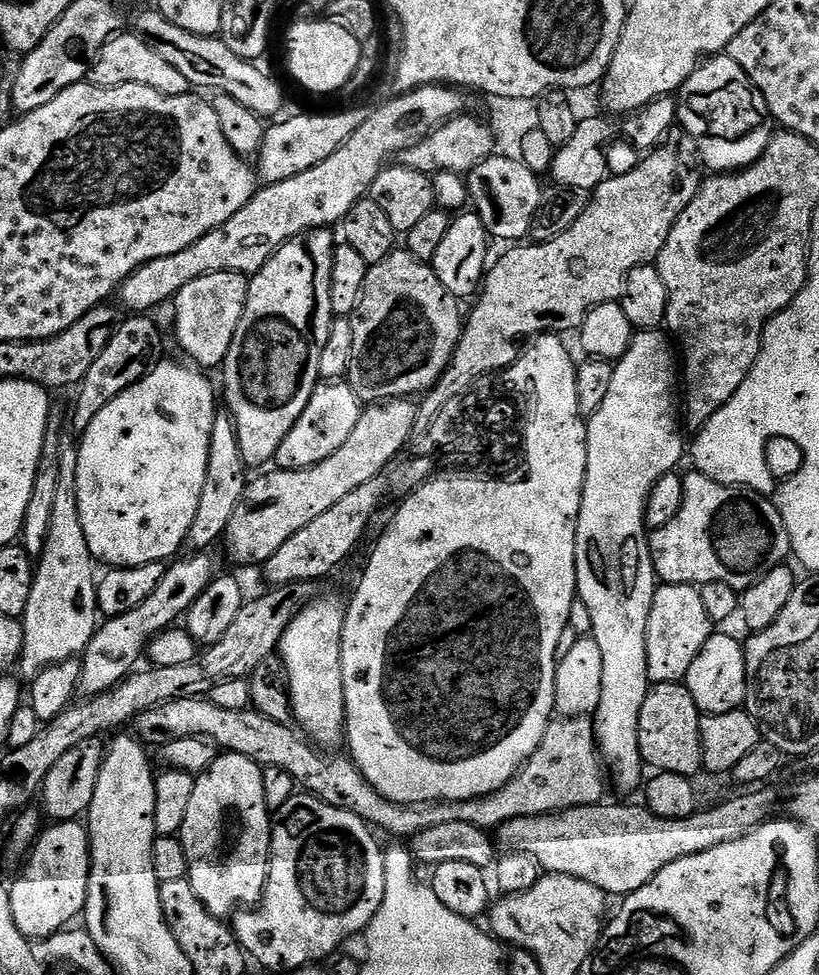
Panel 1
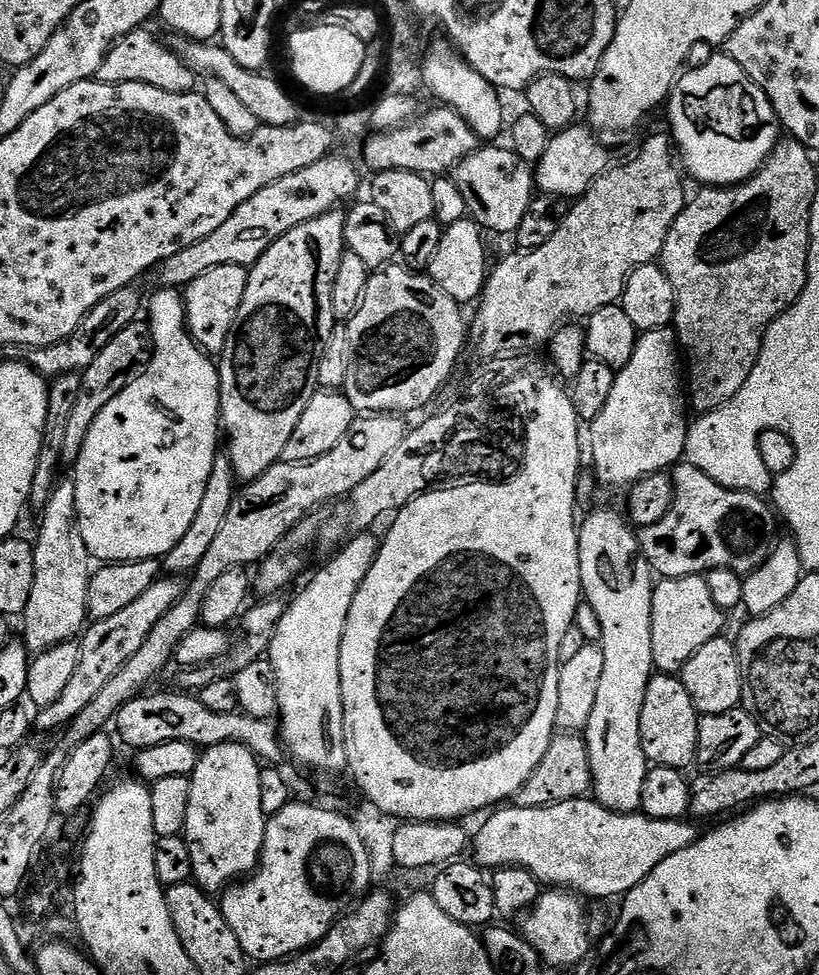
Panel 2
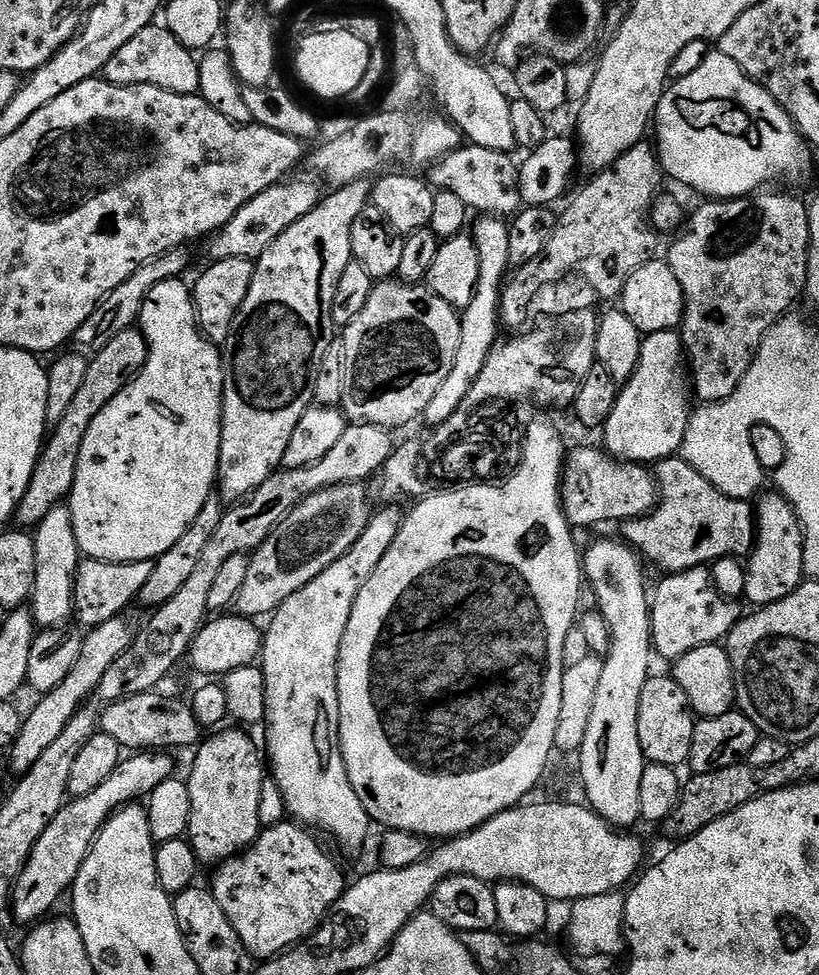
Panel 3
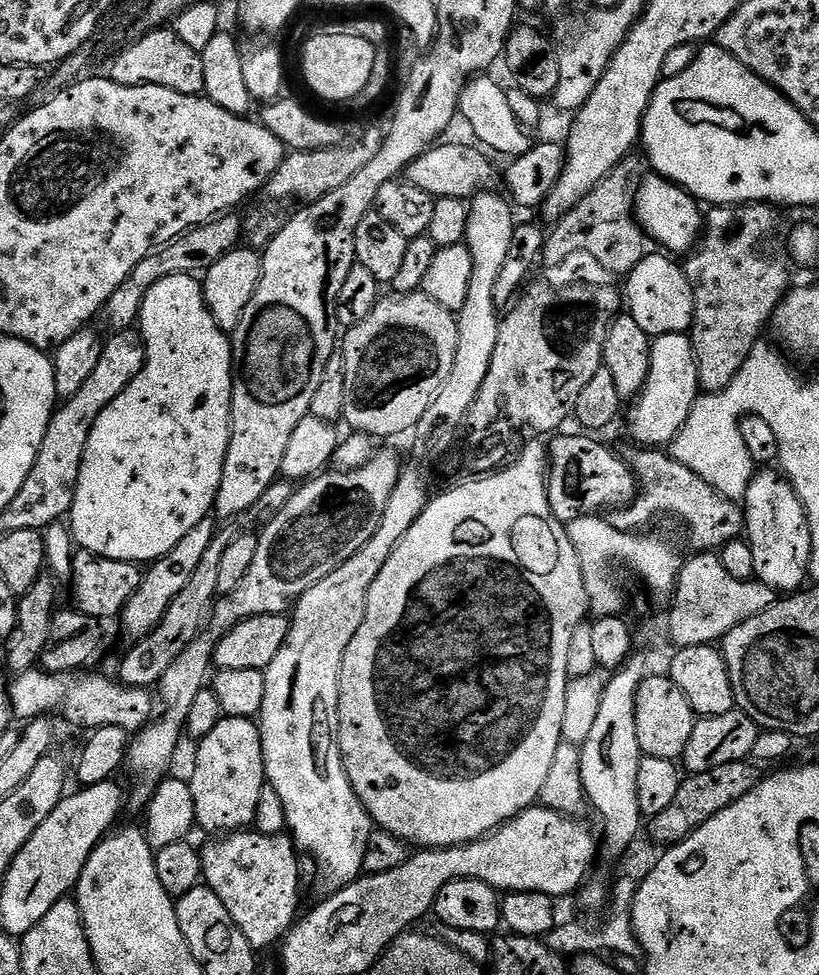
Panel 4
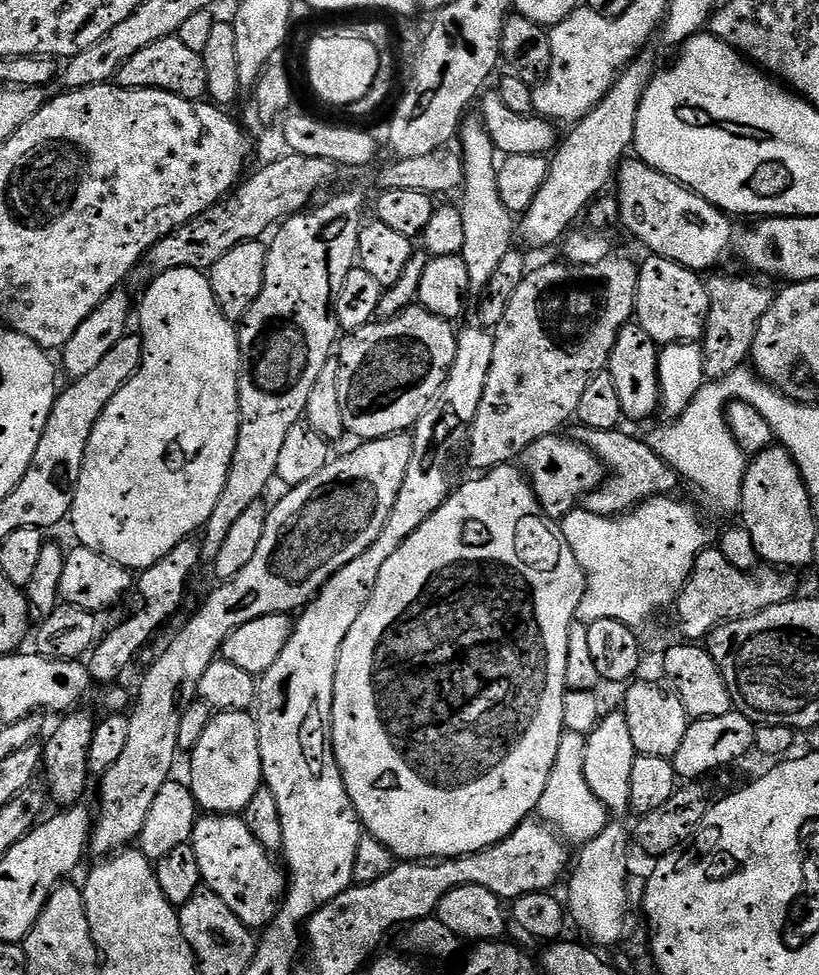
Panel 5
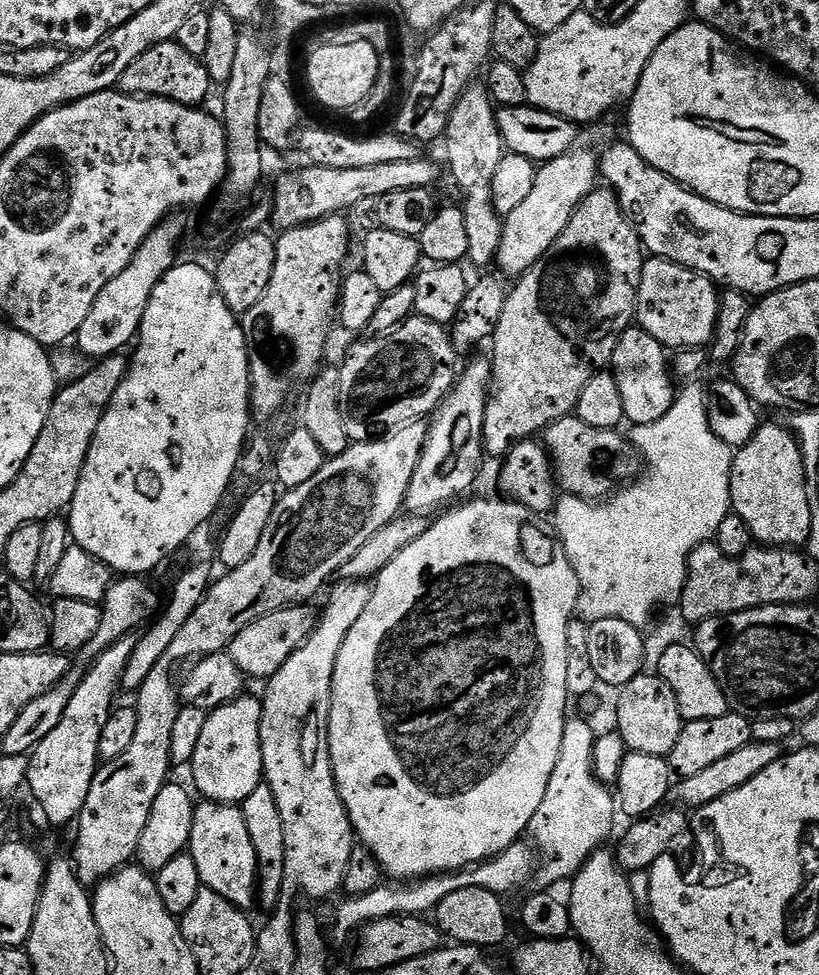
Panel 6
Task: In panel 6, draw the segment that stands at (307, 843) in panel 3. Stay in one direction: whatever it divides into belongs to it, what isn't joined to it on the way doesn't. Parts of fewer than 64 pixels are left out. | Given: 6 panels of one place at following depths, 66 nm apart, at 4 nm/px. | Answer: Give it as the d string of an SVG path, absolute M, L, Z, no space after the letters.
M197 803L187 851L194 858L194 866L198 866L198 878L203 887L214 890L214 894L222 894L222 898L236 908L248 910L251 904L257 903L258 873L254 842L250 842L246 818L237 805Z

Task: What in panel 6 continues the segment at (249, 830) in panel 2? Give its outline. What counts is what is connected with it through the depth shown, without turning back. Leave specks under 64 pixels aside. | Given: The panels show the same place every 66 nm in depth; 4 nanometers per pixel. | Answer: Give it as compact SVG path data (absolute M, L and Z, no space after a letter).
M241 694L236 700L226 702L222 706L211 709L206 718L206 726L202 729L202 735L198 742L198 750L194 750L194 758L190 765L192 780L196 783L195 791L201 792L205 801L213 804L243 805L250 794L262 782L264 774L264 759L262 758L262 746L260 745L260 723L262 722L263 703L249 694Z

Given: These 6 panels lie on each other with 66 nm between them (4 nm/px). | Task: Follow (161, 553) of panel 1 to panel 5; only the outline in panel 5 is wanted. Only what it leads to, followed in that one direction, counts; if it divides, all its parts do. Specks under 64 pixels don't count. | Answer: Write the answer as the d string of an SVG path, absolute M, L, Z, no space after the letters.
M175 268L155 277L151 283L145 290L144 297L138 300L138 335L144 344L142 367L126 386L122 386L118 394L114 394L110 406L102 410L94 426L94 434L90 434L90 442L86 442L86 458L82 458L82 474L78 478L70 513L70 525L72 524L77 538L80 539L77 541L83 547L94 550L129 570L143 570L154 566L154 562L158 562L158 558L166 558L166 554L170 554L170 550L174 550L178 542L195 537L205 527L214 506L218 506L223 487L226 486L227 472L238 444L240 426L240 333L237 325L228 320L226 314L222 314L207 275L198 268Z

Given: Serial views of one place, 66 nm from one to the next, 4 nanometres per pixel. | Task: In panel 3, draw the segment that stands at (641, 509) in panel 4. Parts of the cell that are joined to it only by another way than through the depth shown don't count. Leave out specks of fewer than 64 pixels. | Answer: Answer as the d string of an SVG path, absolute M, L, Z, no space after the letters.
M679 455L656 461L654 471L656 481L660 484L660 499L656 507L647 516L640 516L637 520L625 520L622 524L623 539L635 548L645 561L653 560L658 567L665 568L665 573L671 574L711 566L723 556L744 558L751 553L756 543L756 514L748 500L728 497Z

